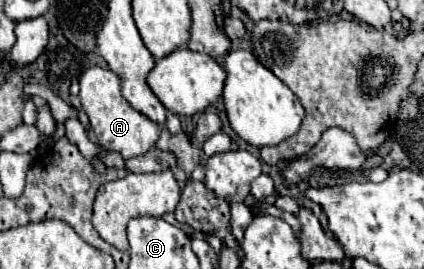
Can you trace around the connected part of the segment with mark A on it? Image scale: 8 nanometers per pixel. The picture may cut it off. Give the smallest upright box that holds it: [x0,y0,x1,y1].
[80,66,160,160]

